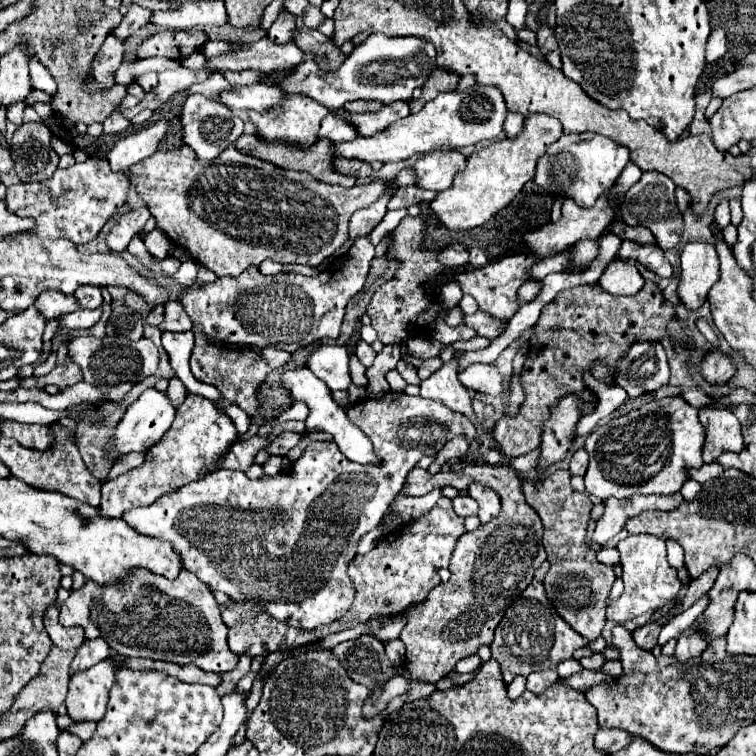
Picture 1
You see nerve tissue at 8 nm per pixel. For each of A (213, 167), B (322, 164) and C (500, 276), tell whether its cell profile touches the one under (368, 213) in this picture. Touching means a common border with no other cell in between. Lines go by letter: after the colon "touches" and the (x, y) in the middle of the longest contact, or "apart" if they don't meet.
A: touches (351, 216)
B: apart
C: apart

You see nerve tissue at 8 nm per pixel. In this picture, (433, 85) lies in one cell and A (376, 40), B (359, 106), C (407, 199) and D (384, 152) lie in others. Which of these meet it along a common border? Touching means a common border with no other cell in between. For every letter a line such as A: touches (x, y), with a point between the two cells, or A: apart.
A: touches (429, 77)
B: apart
C: apart
D: touches (433, 98)

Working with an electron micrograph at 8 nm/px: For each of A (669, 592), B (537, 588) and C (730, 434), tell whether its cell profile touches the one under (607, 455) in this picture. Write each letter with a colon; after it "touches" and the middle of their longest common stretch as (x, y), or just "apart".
A: apart
B: apart
C: touches (704, 436)

